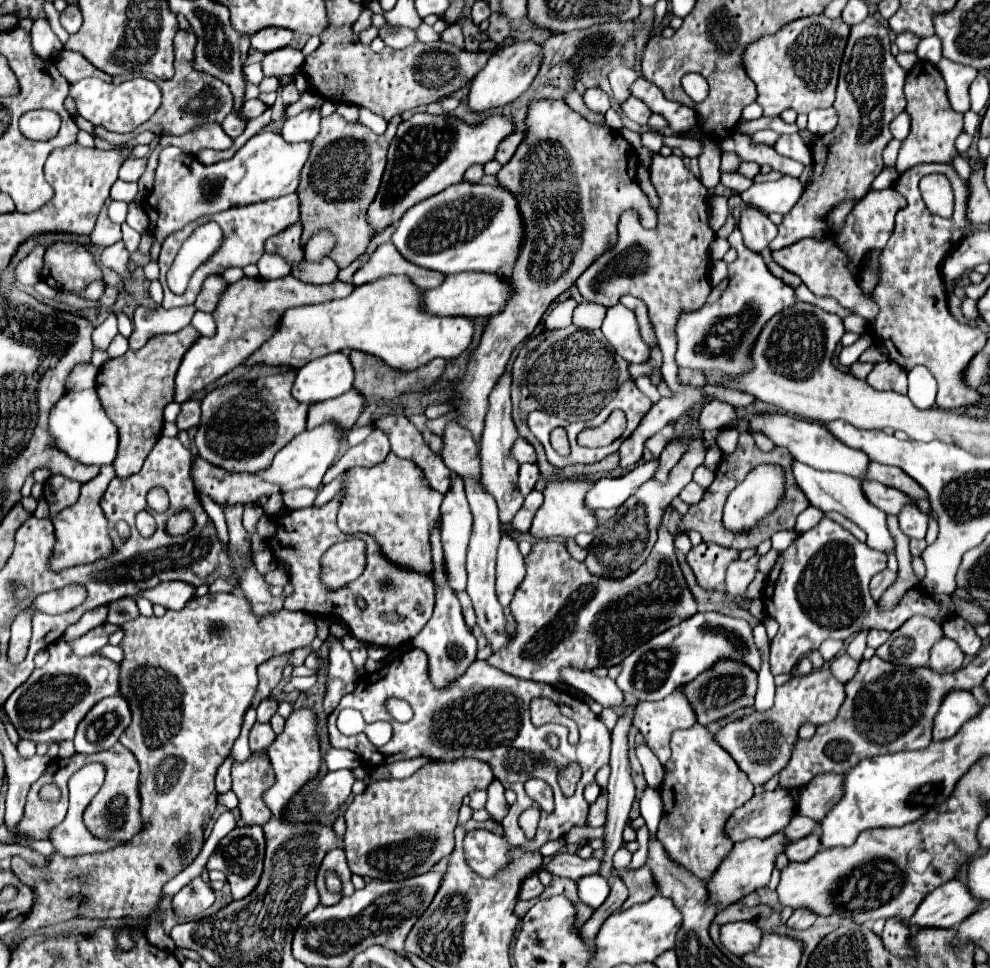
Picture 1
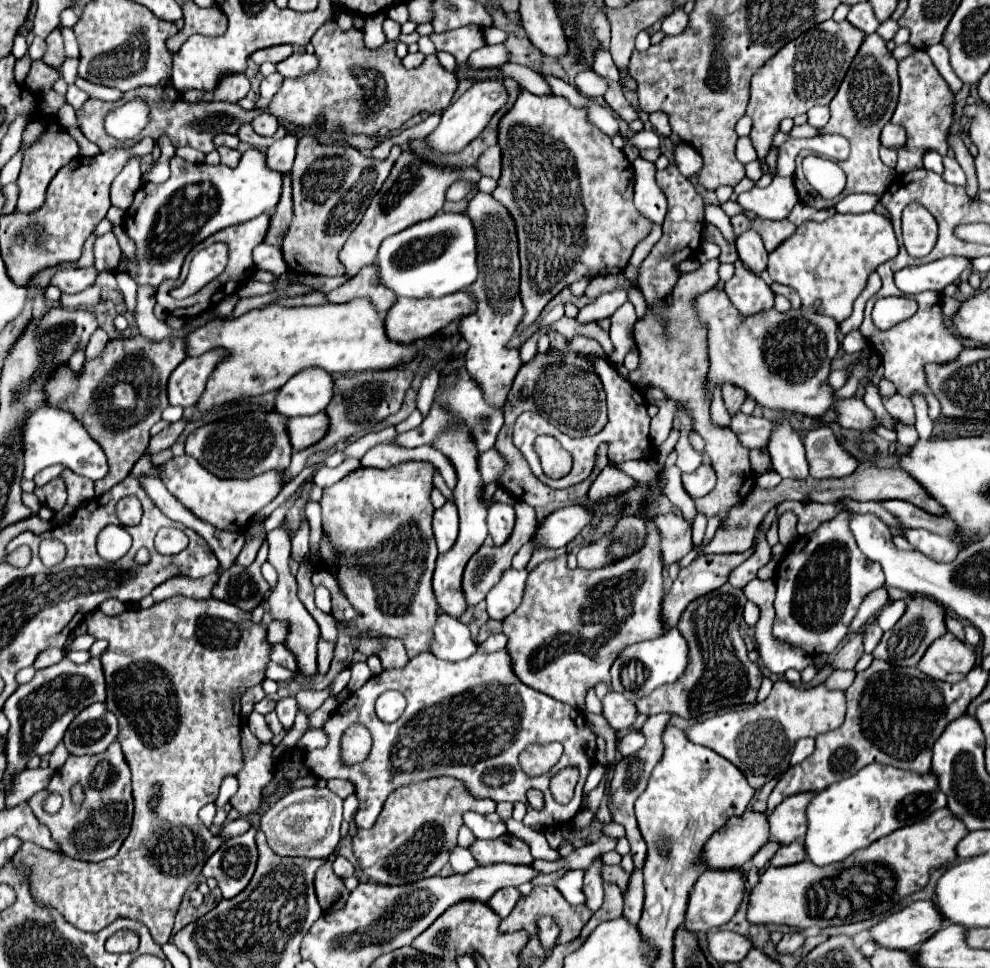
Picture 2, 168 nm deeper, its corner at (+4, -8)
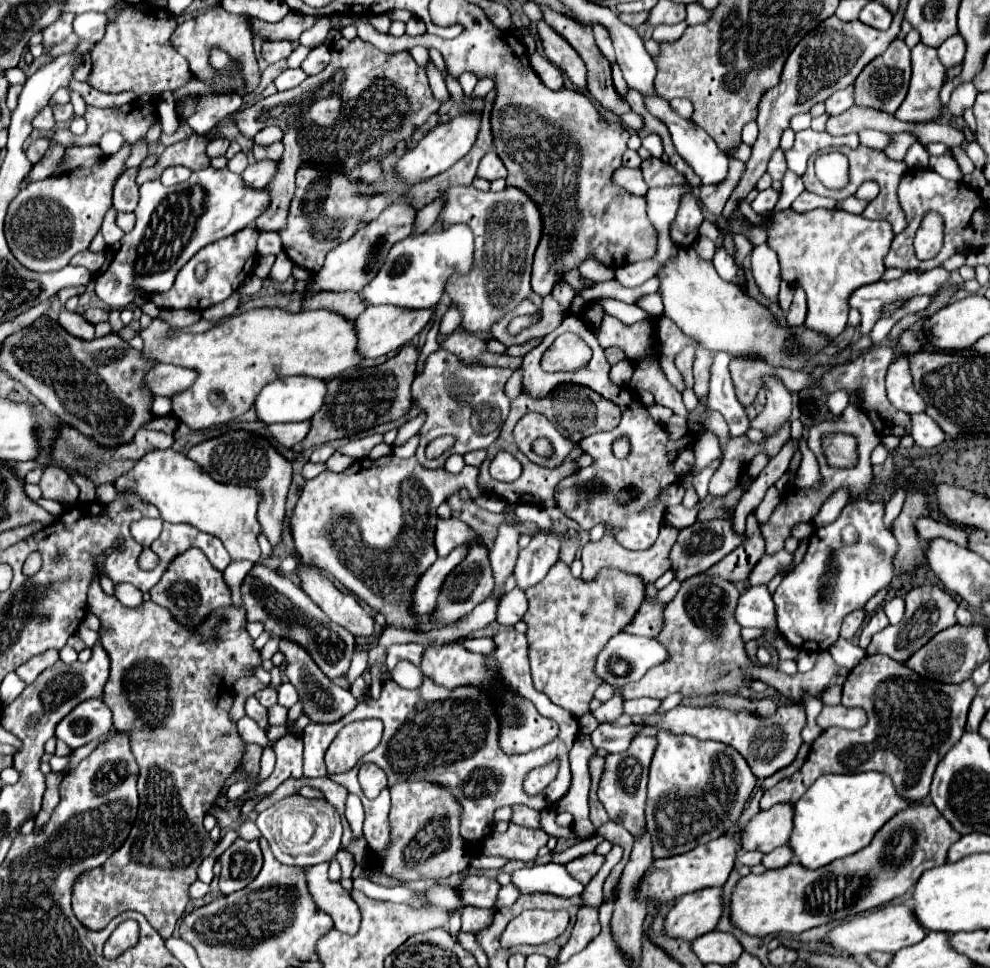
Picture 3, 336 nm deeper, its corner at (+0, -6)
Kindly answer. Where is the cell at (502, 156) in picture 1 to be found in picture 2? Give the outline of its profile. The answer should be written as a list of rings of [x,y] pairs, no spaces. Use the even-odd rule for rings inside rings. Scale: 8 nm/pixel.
[[[491,146],[491,148],[487,148],[487,150],[479,156],[477,170],[479,170],[483,176],[489,176],[489,178],[493,178],[493,180],[499,180],[499,172],[501,172],[501,152],[499,152],[499,146]]]

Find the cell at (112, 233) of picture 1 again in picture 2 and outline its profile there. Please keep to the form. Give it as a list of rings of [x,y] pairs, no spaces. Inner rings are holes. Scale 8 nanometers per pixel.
[[[89,238],[87,242],[85,242],[85,246],[83,246],[83,254],[81,254],[81,258],[77,260],[77,266],[81,266],[81,268],[85,268],[85,266],[93,266],[93,242],[95,242],[95,238]]]

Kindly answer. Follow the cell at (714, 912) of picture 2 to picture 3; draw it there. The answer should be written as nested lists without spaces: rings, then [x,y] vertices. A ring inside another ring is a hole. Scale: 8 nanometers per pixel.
[[[707,888],[699,890],[699,894],[685,894],[665,916],[665,932],[691,942],[717,928],[723,908],[723,888]]]

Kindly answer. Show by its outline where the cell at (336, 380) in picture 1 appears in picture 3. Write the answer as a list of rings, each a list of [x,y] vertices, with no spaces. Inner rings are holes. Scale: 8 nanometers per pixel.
[[[285,376],[285,378],[277,378],[271,384],[267,384],[261,390],[261,394],[257,396],[257,400],[255,400],[257,418],[267,422],[267,424],[309,420],[315,412],[321,410],[325,394],[327,394],[327,384],[321,378],[311,378],[311,376]]]

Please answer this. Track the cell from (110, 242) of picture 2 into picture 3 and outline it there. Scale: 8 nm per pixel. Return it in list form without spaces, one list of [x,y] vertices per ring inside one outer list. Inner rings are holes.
[[[111,208],[109,214],[107,214],[107,218],[103,220],[103,226],[101,226],[101,234],[103,234],[107,246],[115,246],[115,244],[119,242],[119,238],[125,234],[125,232],[115,224],[115,214],[117,214],[117,210]]]

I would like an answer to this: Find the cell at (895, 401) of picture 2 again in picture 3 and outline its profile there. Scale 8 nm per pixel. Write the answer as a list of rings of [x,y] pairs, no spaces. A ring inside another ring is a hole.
[[[909,414],[911,416],[911,436],[915,444],[923,448],[935,448],[945,440],[945,432],[927,416],[927,414]]]

